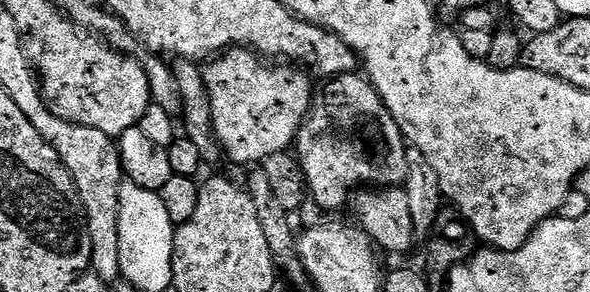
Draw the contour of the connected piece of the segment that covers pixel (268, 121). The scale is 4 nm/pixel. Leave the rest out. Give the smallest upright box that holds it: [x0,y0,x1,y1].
[203,47,313,164]

